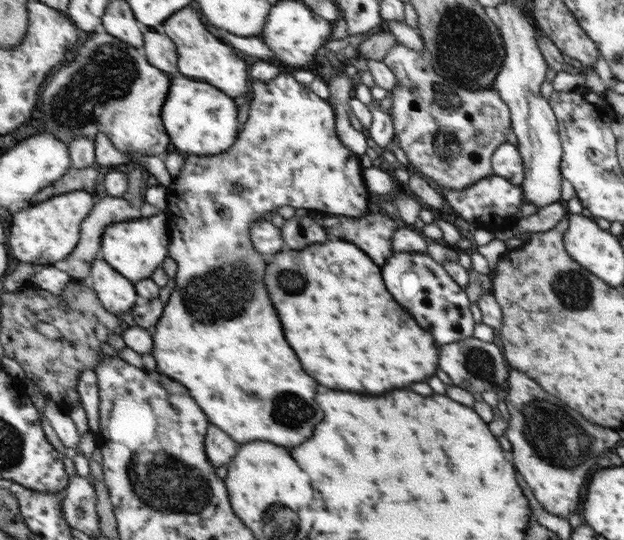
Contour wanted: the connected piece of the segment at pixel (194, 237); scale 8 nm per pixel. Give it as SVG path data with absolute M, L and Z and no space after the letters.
M283 73L266 82L253 81L251 93L253 93L253 97L249 101L247 123L241 127L241 139L237 139L237 143L233 143L233 147L229 147L229 151L223 151L221 155L205 155L205 157L187 155L179 179L173 179L173 184L169 187L166 214L170 219L171 241L169 241L168 257L173 258L176 273L173 278L173 293L165 305L162 317L152 329L155 343L151 354L156 360L158 372L171 377L177 383L181 383L189 391L189 397L197 403L197 407L201 407L201 411L205 411L205 415L209 415L209 423L215 427L221 427L221 431L225 431L235 443L269 441L269 443L277 443L283 447L295 447L295 445L303 443L307 437L311 437L315 423L319 423L323 417L319 407L315 405L315 401L311 401L317 385L311 377L307 377L301 371L293 351L289 349L289 345L285 343L285 339L281 335L279 321L275 317L273 307L269 305L269 299L265 295L263 281L261 281L265 261L269 257L267 255L263 257L261 253L257 253L252 240L249 239L249 226L253 225L255 219L263 217L267 211L273 211L275 207L281 207L281 205L289 205L295 209L315 209L315 211L323 211L323 213L331 213L331 215L361 217L367 213L367 191L365 191L365 184L361 179L361 169L359 169L357 157L340 142L336 133L336 123L333 123L334 111L331 111L331 107L325 101L321 101L317 95L313 95L311 90L305 89L303 85L295 83L291 75L284 75Z

